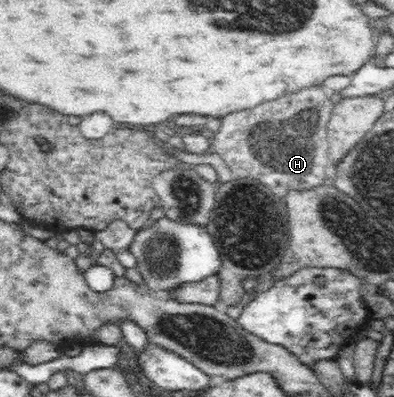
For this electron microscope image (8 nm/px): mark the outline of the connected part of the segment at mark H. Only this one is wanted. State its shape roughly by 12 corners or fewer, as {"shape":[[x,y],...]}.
{"shape":[[324,85],[220,118],[211,151],[277,198],[323,184]]}

